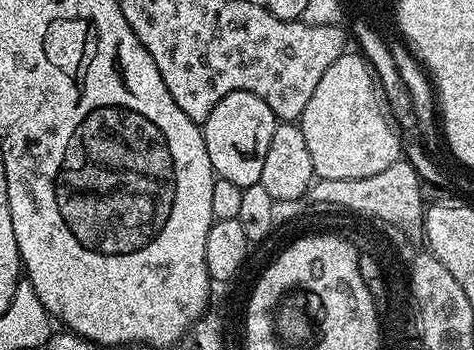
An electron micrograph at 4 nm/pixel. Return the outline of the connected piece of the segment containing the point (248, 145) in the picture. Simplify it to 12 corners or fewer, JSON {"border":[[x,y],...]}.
{"border":[[250,92],[227,94],[203,125],[214,173],[261,183],[278,123]]}

